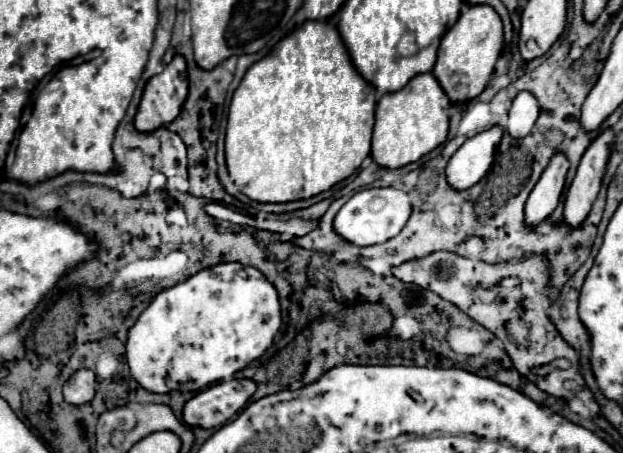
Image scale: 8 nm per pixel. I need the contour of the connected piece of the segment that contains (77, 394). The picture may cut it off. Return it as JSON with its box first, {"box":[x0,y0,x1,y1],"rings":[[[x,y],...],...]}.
{"box":[63,368,97,406],"rings":[[[79,368],[63,386],[63,396],[65,402],[81,406],[87,404],[89,400],[93,400],[95,396],[95,386],[97,386],[97,378],[95,372],[89,368]]]}

